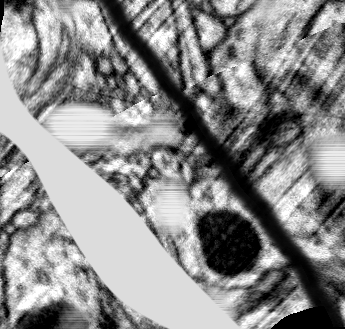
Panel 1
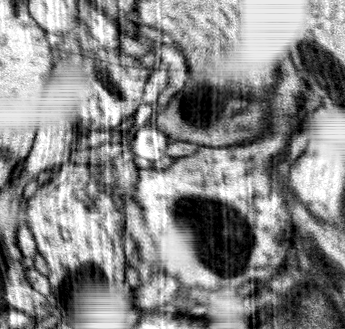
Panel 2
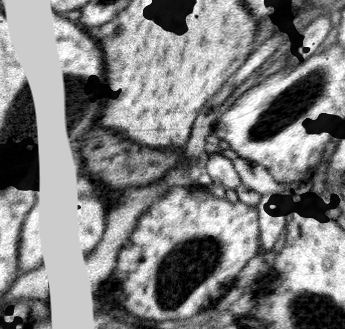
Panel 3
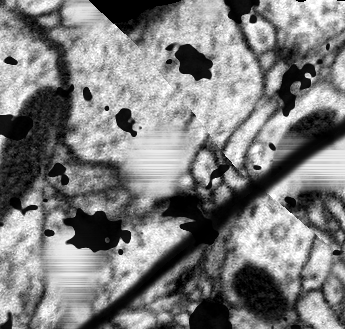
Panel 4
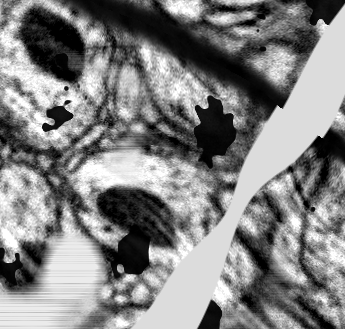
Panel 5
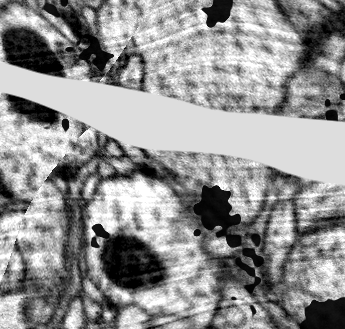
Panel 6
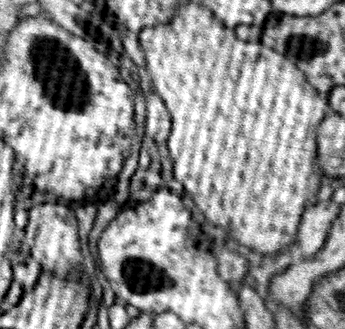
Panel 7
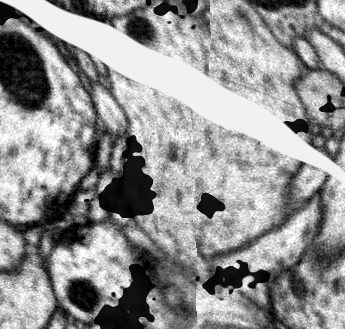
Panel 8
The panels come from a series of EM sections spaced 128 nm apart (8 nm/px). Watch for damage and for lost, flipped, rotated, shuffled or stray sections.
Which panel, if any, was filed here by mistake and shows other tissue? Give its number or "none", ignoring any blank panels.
none

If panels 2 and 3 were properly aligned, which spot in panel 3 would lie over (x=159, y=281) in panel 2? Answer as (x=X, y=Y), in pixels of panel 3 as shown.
(x=212, y=307)

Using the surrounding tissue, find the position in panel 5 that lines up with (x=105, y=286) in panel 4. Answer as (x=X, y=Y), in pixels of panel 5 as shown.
(x=243, y=248)

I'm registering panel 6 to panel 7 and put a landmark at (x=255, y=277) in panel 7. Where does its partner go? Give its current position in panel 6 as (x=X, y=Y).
(x=229, y=257)

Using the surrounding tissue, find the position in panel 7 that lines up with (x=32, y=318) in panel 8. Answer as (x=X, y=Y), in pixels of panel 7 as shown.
(x=77, y=307)

